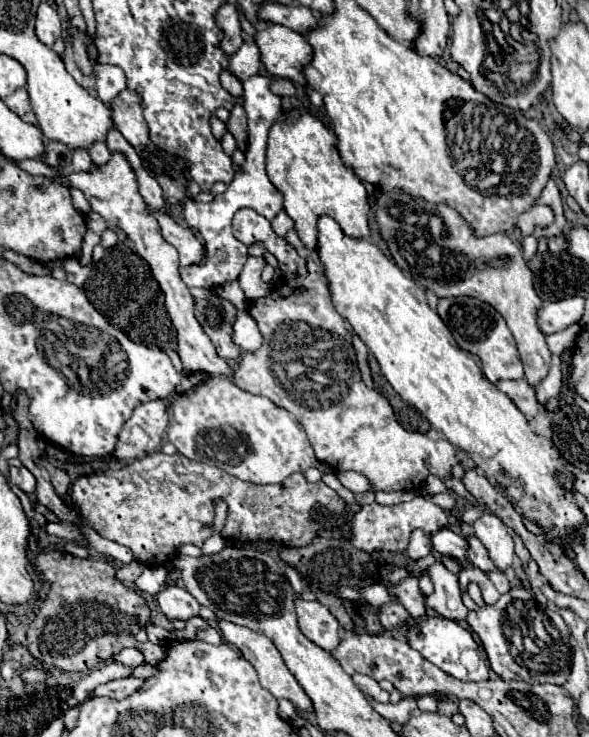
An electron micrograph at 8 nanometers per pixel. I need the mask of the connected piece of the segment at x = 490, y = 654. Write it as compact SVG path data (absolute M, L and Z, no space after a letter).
M513 588L503 594L496 605L482 605L478 611L468 611L466 623L480 637L492 671L496 675L500 675L502 679L518 679L518 681L526 681L526 683L532 681L530 671L520 667L512 659L508 643L502 635L502 615L504 615L506 605L510 601L532 599L533 594L524 588Z

